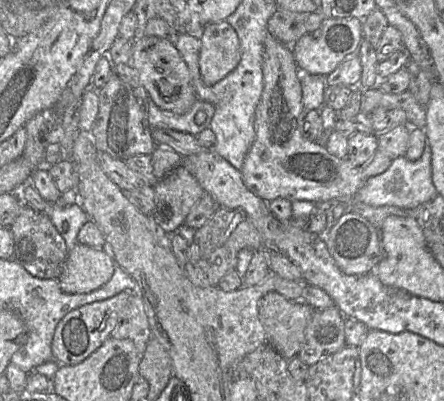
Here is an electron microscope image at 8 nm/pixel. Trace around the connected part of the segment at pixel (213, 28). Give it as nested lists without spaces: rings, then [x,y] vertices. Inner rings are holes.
[[[226,20],[205,26],[200,38],[199,68],[202,81],[212,86],[240,62],[240,41],[235,29]]]

